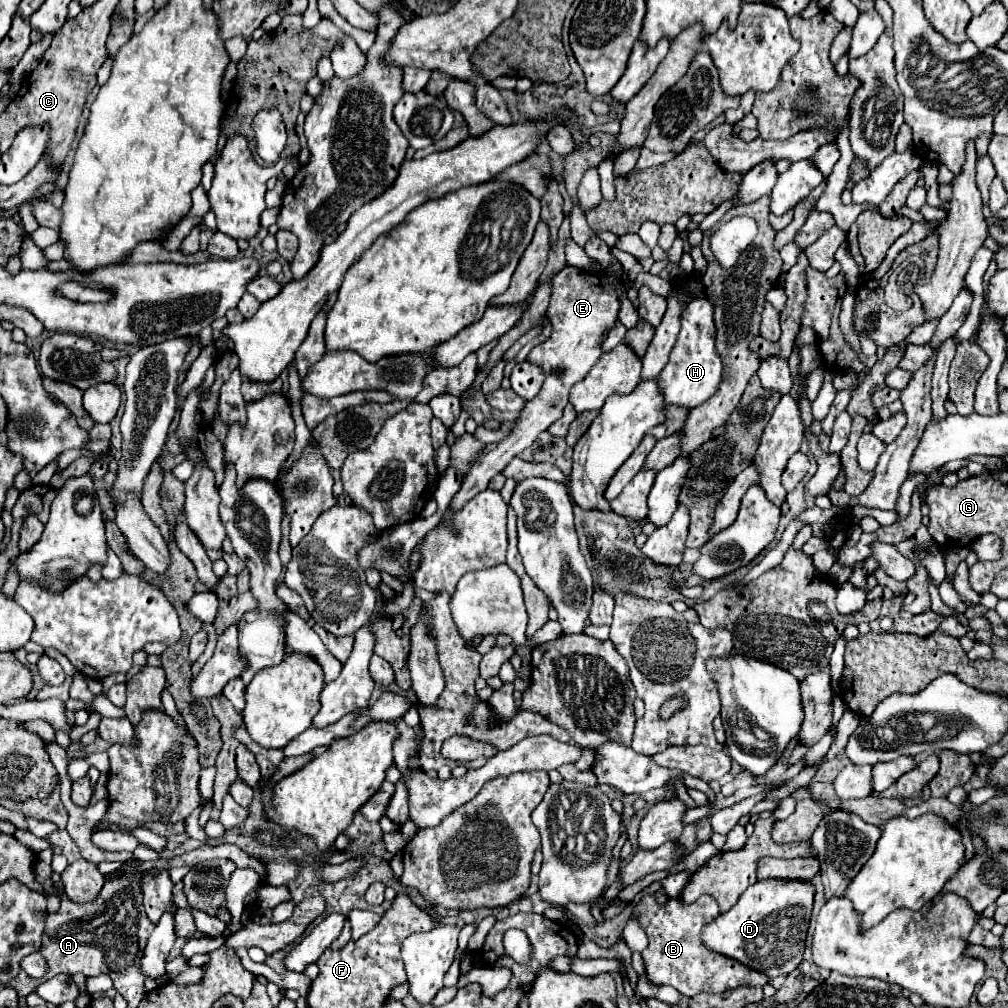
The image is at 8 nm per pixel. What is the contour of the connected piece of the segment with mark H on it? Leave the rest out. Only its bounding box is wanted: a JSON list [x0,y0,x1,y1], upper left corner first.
[658,298,724,408]

